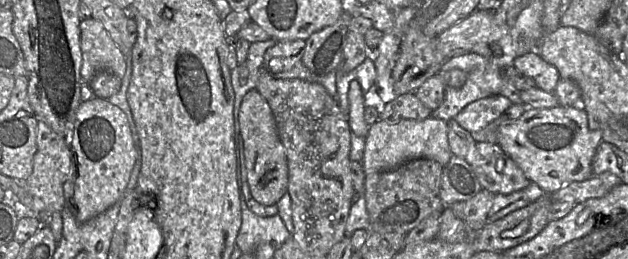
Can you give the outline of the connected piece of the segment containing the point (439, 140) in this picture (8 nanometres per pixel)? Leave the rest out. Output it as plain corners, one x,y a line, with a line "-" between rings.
433,117
424,120
403,119
399,121
379,119
369,126
365,138
363,170
365,174
391,170
409,160
420,158
434,160
443,167
453,155
448,143
447,131
447,122

